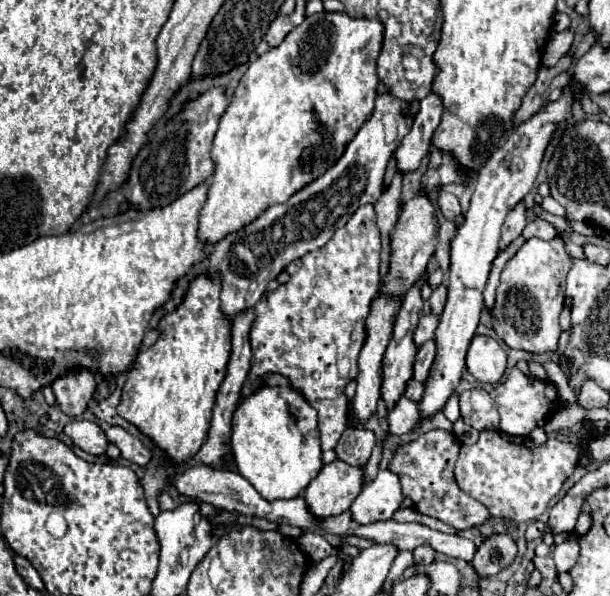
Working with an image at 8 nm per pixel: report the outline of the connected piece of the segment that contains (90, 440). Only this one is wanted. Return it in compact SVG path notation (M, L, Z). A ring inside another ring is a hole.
M72 421L70 425L66 425L64 433L72 439L72 443L76 447L80 447L82 451L90 453L90 455L104 455L108 441L104 431L90 423L90 421Z

